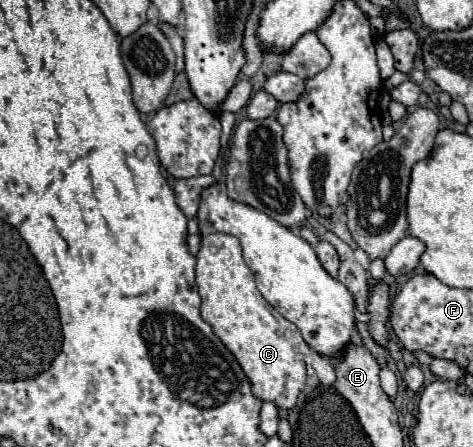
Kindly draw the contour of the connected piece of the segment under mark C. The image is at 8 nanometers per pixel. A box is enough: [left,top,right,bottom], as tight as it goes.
[195,233,309,409]

